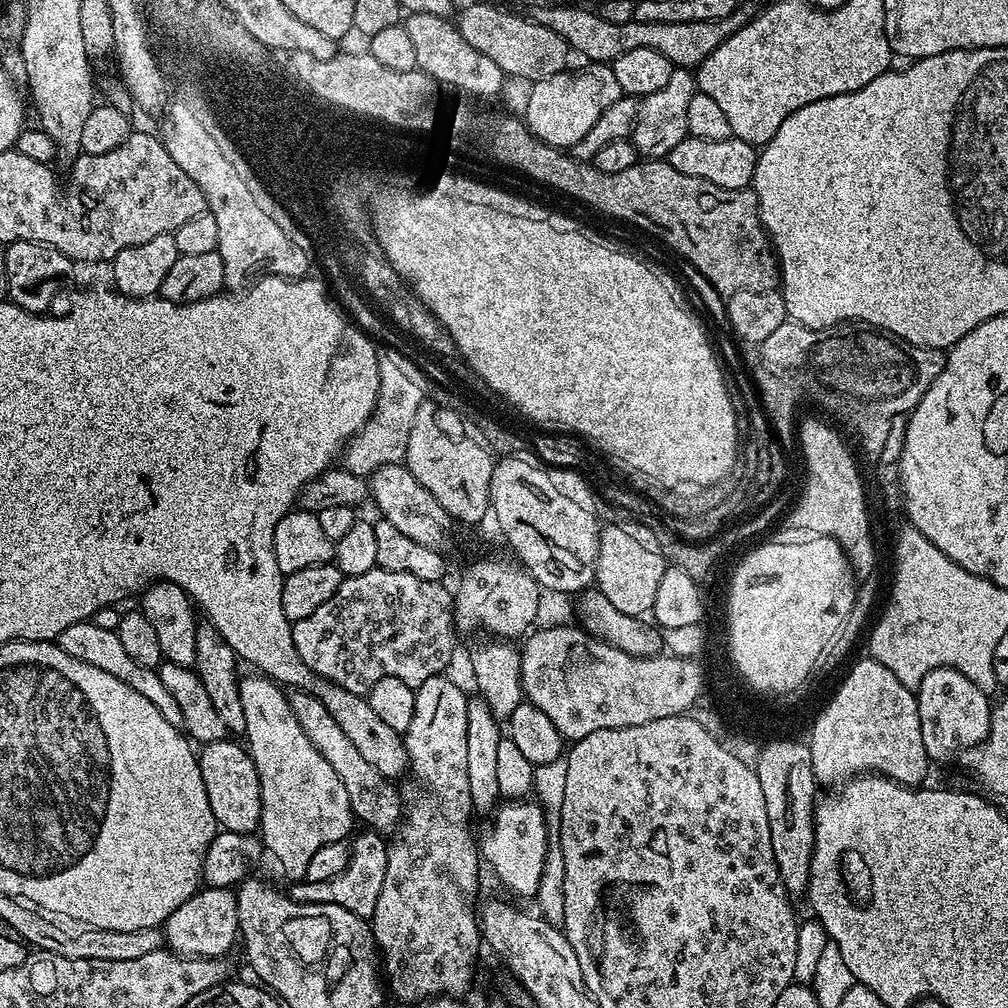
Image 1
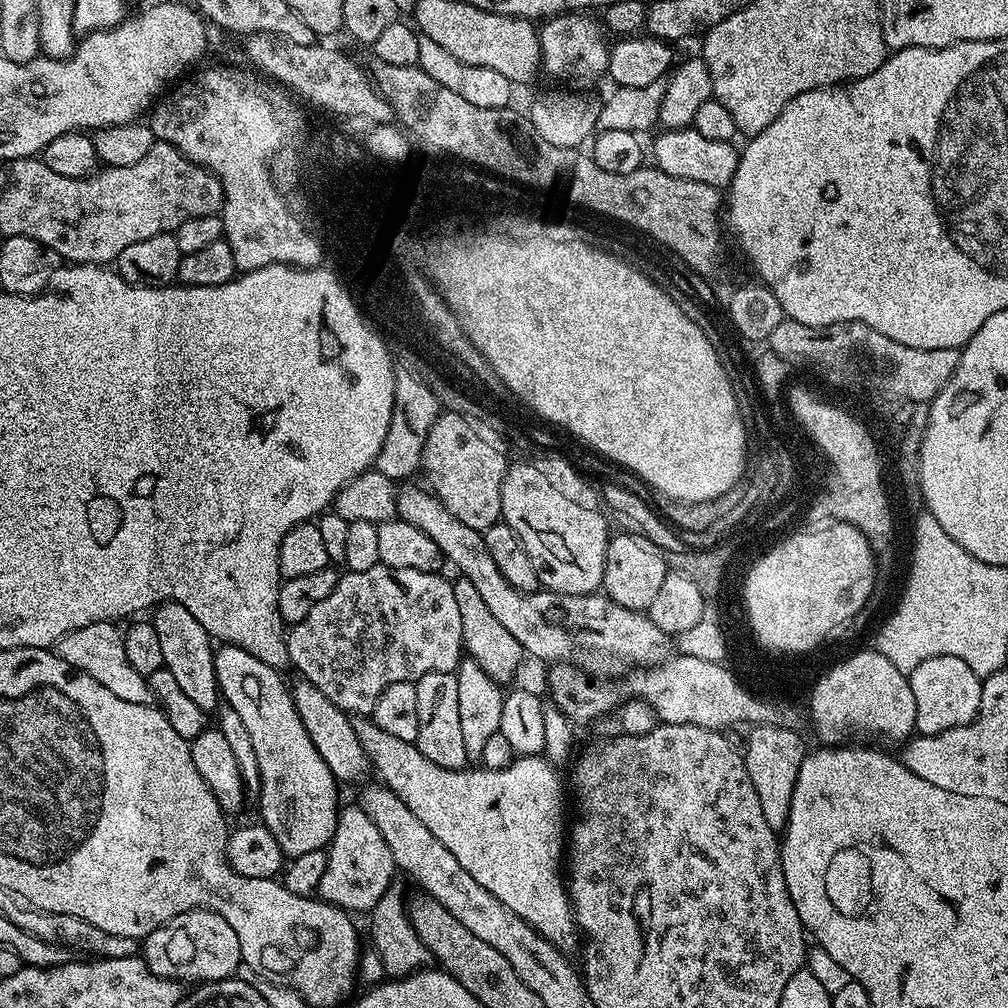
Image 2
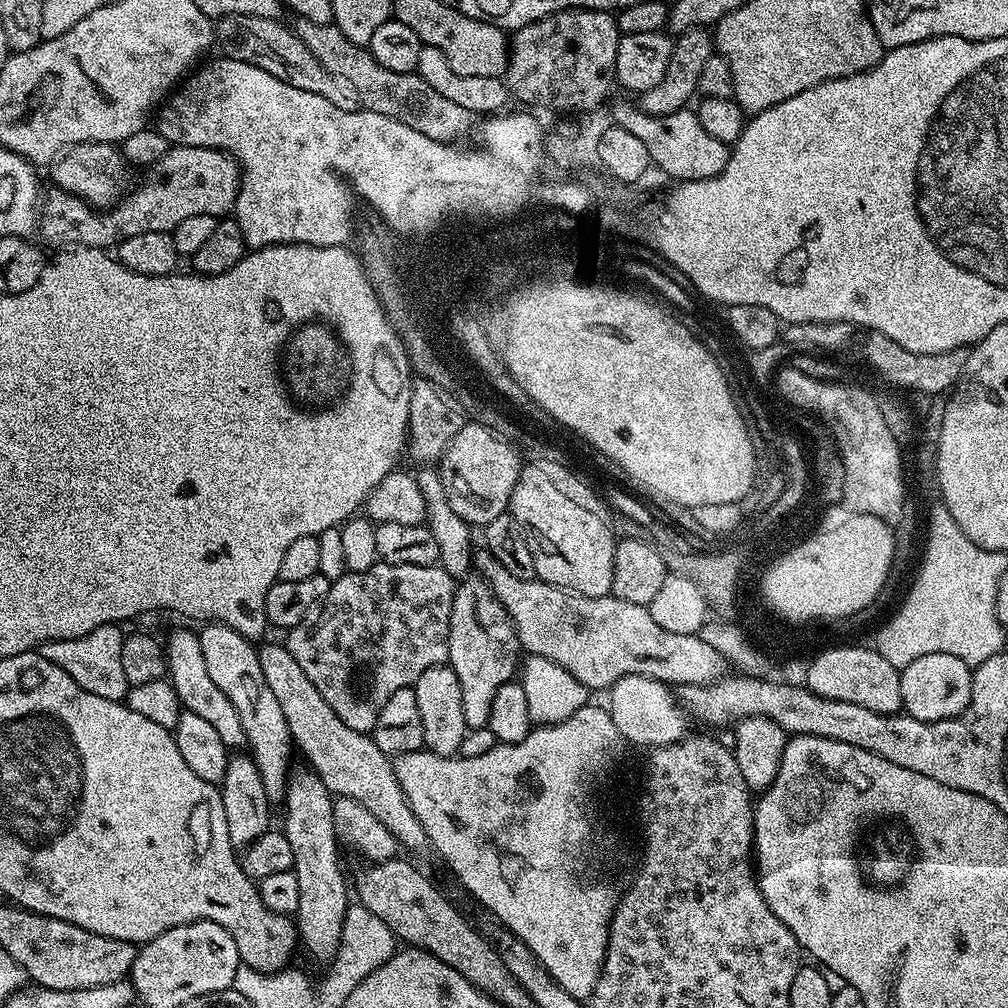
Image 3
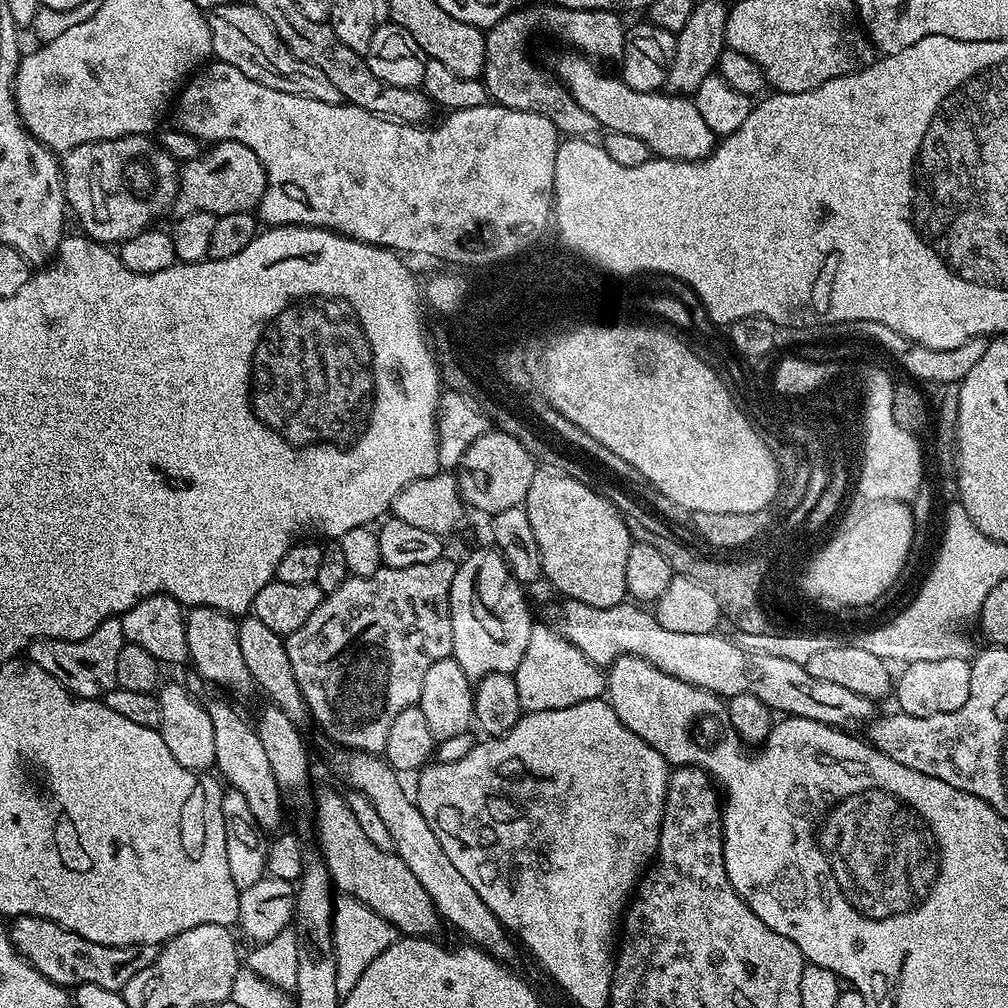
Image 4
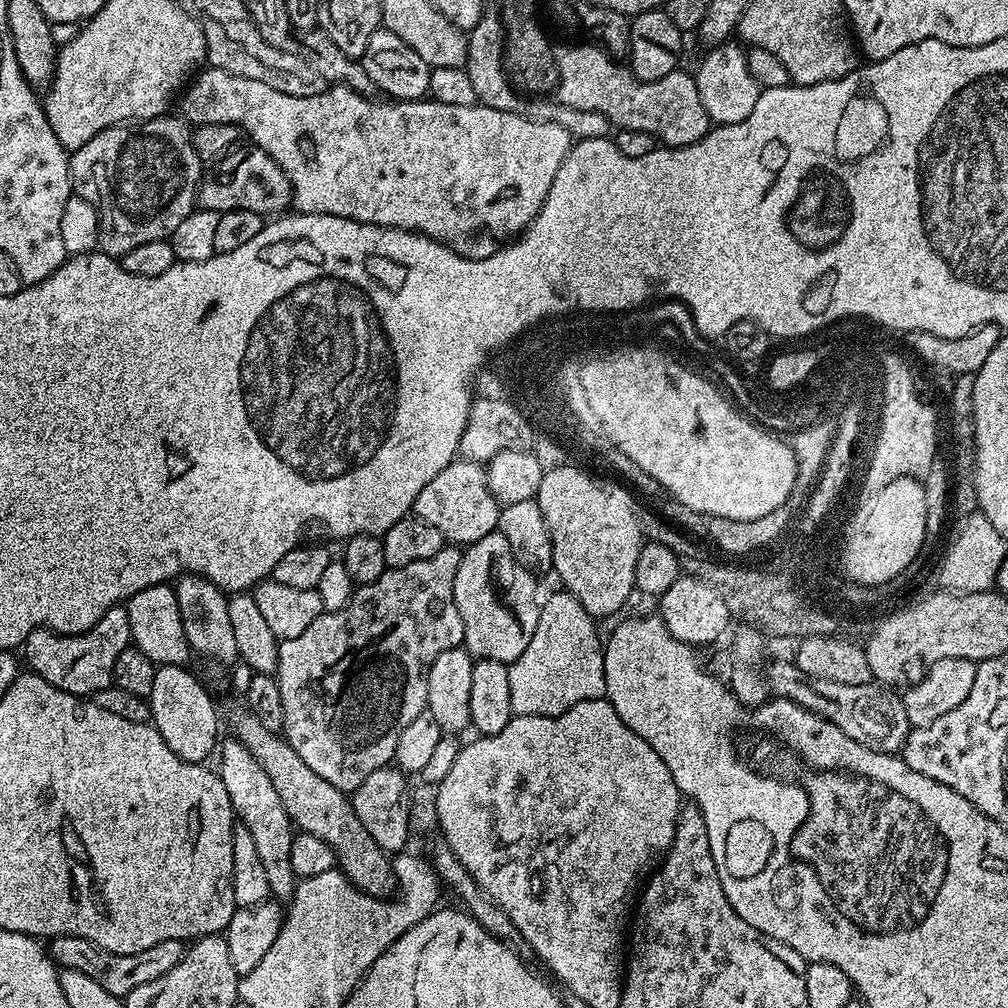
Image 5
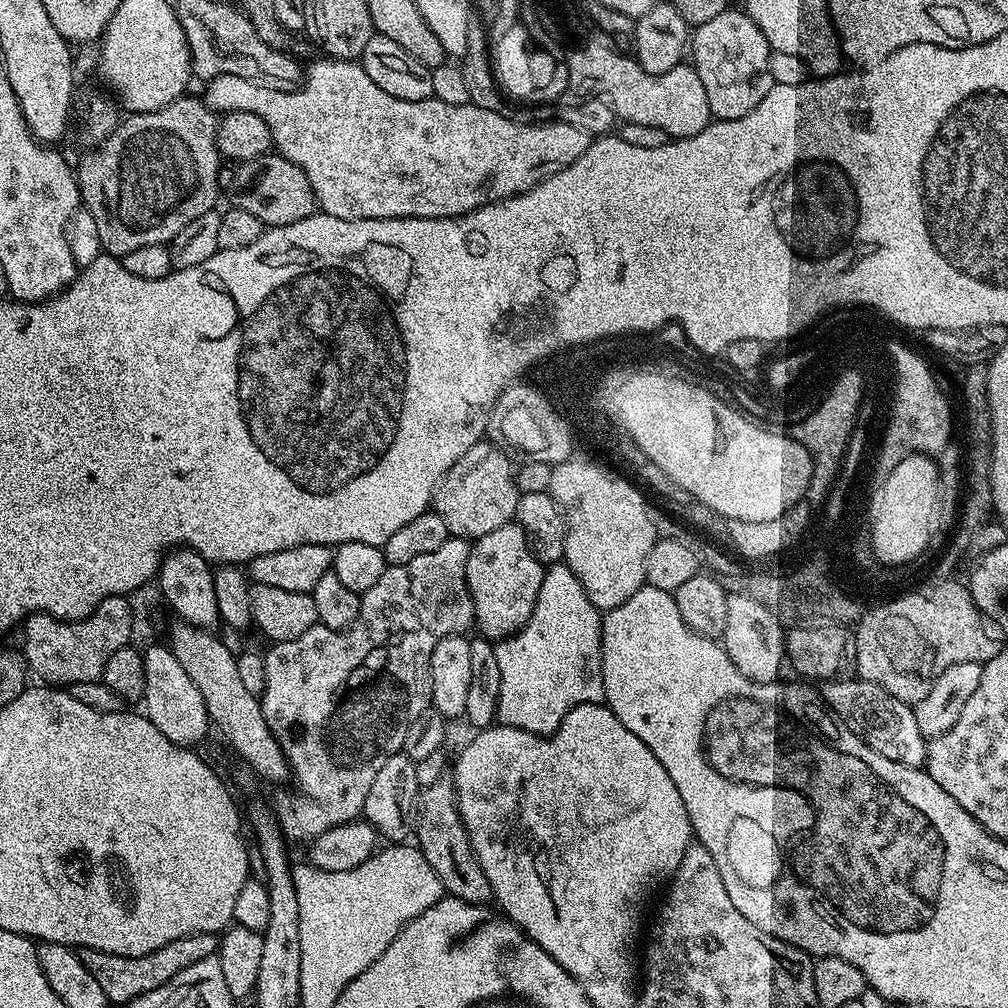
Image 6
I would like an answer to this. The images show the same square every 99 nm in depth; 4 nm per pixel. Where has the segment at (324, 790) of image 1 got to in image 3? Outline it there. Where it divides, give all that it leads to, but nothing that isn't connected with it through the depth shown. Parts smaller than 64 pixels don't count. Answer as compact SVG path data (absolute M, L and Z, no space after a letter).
M208 622L199 629L198 635L202 642L202 654L210 678L234 702L234 710L238 710L238 718L242 718L242 730L246 730L247 749L252 760L258 766L258 774L262 774L262 782L266 786L269 801L280 802L284 799L290 779L288 759L294 756L294 743L290 726L282 714L282 706L273 691L266 684L262 674L262 662L257 645L247 640L238 630L230 630L230 626Z

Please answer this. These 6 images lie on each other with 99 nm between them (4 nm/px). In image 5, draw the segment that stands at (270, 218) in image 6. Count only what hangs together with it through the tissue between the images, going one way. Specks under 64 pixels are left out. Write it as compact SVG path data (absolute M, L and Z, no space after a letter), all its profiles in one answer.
M237 146L227 152L216 164L203 173L200 188L196 192L199 207L211 212L230 210L254 210L265 218L285 211L292 204L292 187L278 162L255 146Z

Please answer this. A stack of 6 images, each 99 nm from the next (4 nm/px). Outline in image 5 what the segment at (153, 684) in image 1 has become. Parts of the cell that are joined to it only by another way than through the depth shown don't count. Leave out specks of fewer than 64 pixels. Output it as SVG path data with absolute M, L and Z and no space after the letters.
M124 606L106 610L98 622L85 632L73 636L63 636L60 632L52 632L49 628L35 628L22 645L27 671L36 676L46 678L50 686L58 686L58 690L66 690L66 694L74 694L81 698L90 698L98 690L113 687L112 675L114 662L118 654L132 644L130 620Z

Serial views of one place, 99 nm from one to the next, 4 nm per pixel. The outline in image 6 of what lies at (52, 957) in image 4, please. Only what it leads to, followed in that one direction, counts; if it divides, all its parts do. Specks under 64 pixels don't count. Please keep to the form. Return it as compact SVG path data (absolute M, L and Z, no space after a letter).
M199 932L190 934L186 938L174 938L174 942L166 942L158 950L141 956L123 956L122 954L106 954L102 950L93 948L81 948L78 955L80 964L86 966L86 970L102 986L102 994L106 994L109 1005L131 1005L142 994L150 994L150 990L158 990L158 986L166 986L174 974L182 974L186 966L194 966L194 962L202 962L202 958L210 958L217 955L218 936L214 932Z

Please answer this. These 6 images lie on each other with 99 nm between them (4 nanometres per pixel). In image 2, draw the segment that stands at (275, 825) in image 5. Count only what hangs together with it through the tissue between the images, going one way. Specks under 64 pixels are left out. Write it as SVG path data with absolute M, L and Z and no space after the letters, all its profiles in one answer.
M165 600L164 603L155 605L152 614L150 623L160 639L164 667L170 670L170 674L174 674L178 687L185 691L204 713L215 713L222 697L216 686L216 671L212 661L214 641L206 626L202 626L202 622L198 622L198 618L194 618L194 614L186 610L186 606L173 600Z

